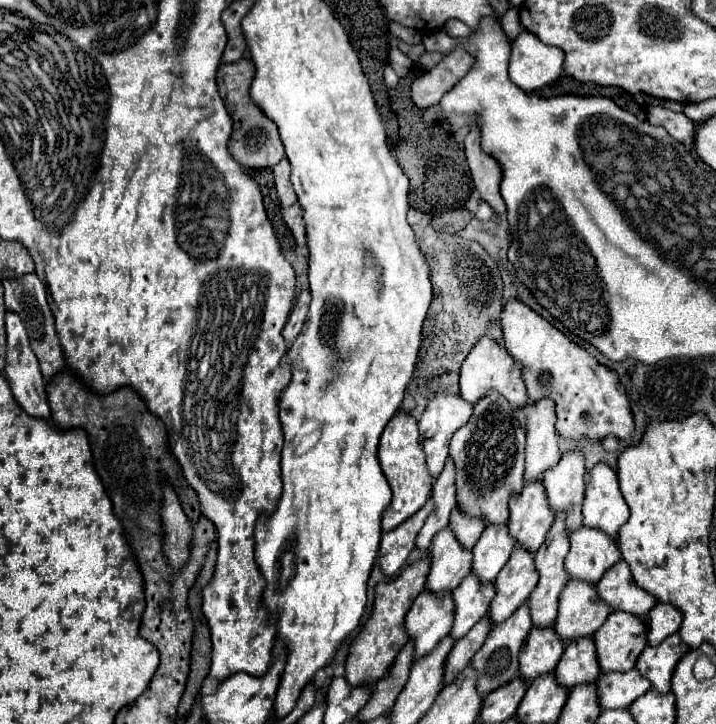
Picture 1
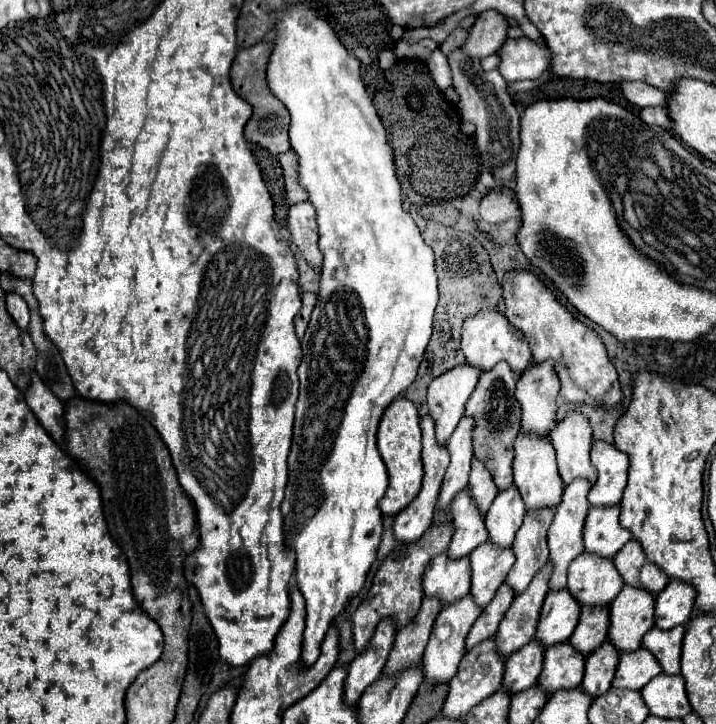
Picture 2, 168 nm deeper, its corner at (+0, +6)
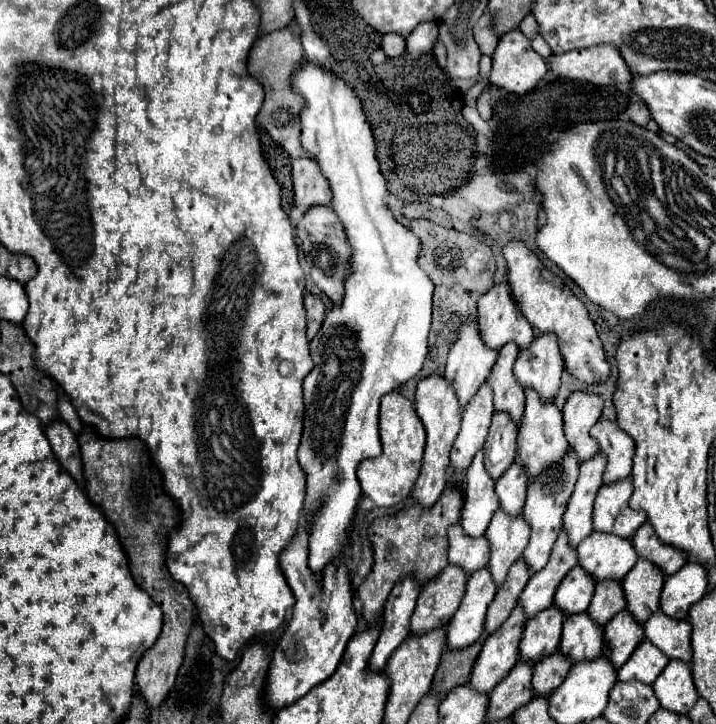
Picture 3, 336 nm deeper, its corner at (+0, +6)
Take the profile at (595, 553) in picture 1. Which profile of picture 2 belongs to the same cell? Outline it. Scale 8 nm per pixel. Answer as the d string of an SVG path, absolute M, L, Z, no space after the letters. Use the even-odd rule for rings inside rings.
M619 504L589 508L583 532L587 552L613 558L625 546L625 542L631 540L631 532L619 524L619 512Z

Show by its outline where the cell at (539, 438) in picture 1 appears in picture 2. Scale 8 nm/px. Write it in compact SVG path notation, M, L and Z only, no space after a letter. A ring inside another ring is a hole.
M549 360L533 364L517 380L515 398L521 404L525 432L547 436L555 424L559 378L553 366Z

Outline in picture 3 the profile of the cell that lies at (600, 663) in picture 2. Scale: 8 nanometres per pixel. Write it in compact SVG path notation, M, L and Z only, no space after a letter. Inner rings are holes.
M623 610L603 630L603 656L613 662L613 668L621 668L641 640L643 626L633 622L629 612Z

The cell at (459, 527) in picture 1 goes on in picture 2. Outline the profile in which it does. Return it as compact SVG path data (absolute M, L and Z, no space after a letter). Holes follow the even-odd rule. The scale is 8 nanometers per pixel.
M473 456L473 460L471 460L469 486L471 486L471 494L473 494L479 510L483 514L487 514L487 510L489 510L489 506L491 506L491 502L499 490L493 482L493 474L489 472L487 464L483 460L479 460L477 456Z

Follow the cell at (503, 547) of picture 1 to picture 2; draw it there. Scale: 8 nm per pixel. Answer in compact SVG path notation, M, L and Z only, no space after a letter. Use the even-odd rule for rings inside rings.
M515 484L507 490L501 490L485 514L489 538L503 548L511 546L525 512L525 502Z

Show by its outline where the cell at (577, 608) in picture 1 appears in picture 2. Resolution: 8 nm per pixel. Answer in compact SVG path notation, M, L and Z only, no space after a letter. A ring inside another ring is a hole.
M581 552L569 566L569 592L579 604L607 606L623 588L623 578L613 564L613 558Z

